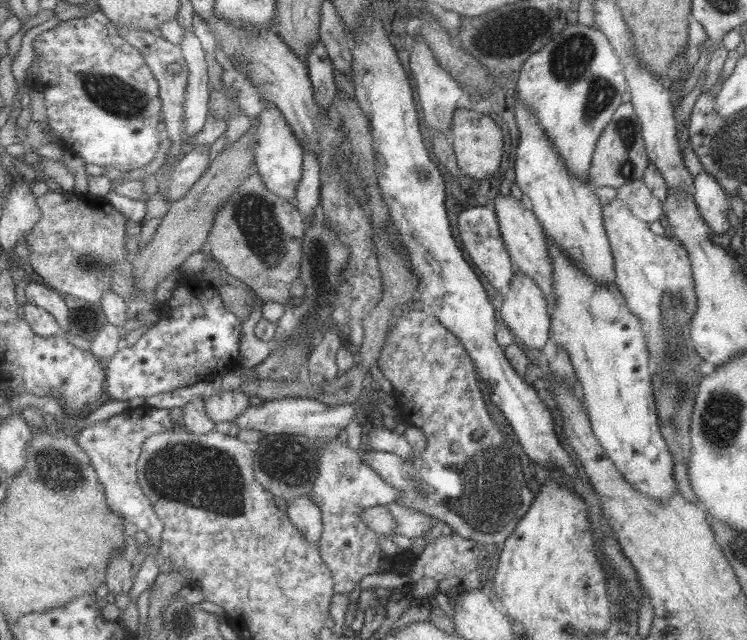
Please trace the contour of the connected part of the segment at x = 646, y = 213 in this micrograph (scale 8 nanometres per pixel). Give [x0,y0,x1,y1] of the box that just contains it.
[616,179,662,223]

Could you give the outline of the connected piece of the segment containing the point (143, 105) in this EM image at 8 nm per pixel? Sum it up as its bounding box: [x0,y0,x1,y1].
[34,10,166,172]

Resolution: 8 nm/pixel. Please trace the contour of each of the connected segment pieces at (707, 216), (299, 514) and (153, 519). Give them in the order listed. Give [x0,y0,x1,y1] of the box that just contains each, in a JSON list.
[[692,171,731,234],[288,497,325,544],[79,404,181,601]]

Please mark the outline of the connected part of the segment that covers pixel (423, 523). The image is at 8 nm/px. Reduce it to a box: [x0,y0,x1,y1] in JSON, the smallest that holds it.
[389,502,435,539]

